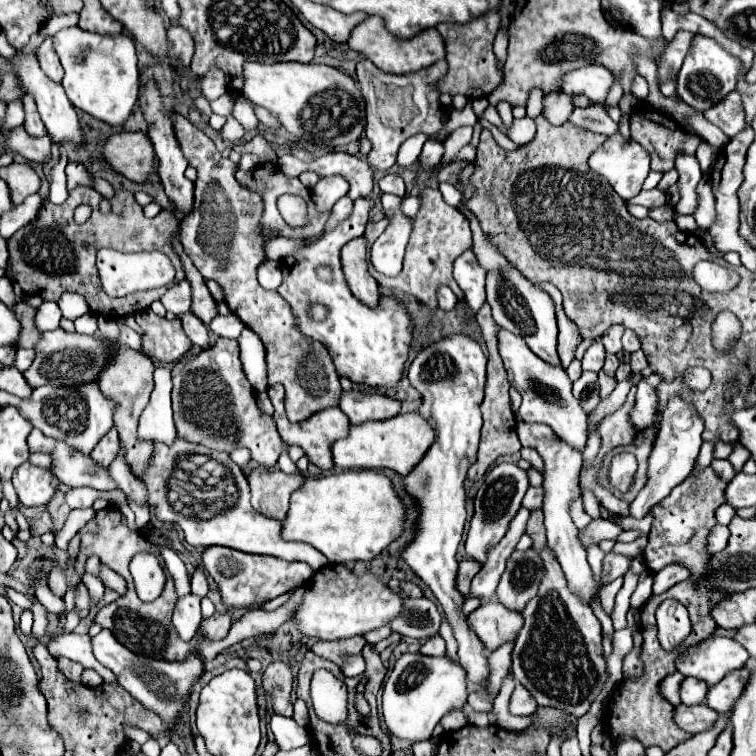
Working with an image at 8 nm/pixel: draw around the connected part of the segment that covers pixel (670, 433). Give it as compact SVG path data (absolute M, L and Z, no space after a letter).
M679 396L671 397L666 404L666 410L662 412L658 438L648 460L648 480L644 488L638 492L636 500L632 502L630 516L644 518L652 506L664 500L670 494L670 490L692 472L696 456L702 446L702 438L700 438L702 430L704 430L704 422L700 420L700 416L696 416L696 408L692 408L692 404L685 402Z

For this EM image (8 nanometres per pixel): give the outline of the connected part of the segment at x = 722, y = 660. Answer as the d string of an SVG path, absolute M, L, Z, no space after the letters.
M710 636L696 648L690 648L676 660L676 668L684 676L694 676L698 680L718 684L728 672L738 670L746 664L748 652L732 638Z

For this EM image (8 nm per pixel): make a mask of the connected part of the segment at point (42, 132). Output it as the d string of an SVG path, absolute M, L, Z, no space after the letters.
M26 94L22 98L22 104L24 104L24 112L26 112L26 122L24 122L24 128L30 136L46 136L46 128L44 128L44 122L40 120L40 114L36 110L36 104L32 100L30 94Z

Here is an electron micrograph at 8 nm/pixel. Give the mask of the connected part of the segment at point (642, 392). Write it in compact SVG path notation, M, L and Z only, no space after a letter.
M640 378L638 386L638 394L636 394L636 406L632 410L632 424L638 430L648 428L648 424L656 422L658 416L658 392L654 386L650 386L646 382L646 378Z

